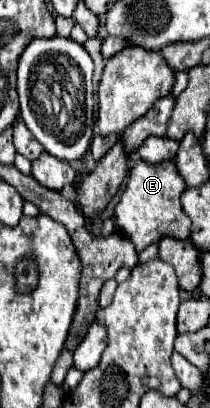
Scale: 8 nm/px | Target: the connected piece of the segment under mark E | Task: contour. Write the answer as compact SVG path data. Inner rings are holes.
M138 161L130 175L126 189L114 207L114 223L120 235L130 235L130 243L140 253L148 245L158 243L162 237L174 239L188 239L190 235L190 219L182 213L180 195L186 189L184 179L178 175L174 161L166 161L160 165L148 165Z

